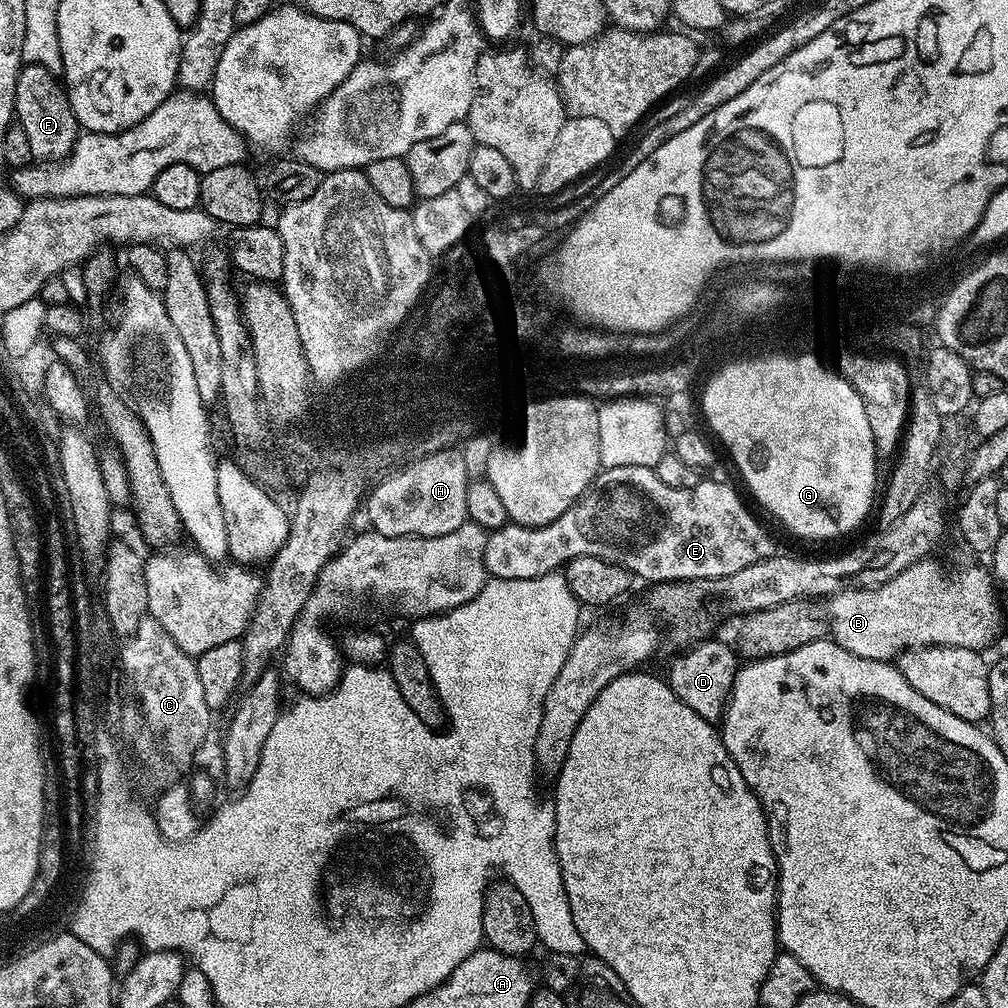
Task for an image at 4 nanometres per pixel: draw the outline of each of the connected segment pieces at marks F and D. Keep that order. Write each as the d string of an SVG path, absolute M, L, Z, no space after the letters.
M37 64L21 67L16 87L15 119L19 128L26 130L26 139L30 141L30 150L37 161L62 160L71 154L76 144L78 125L67 91L57 73Z
M700 640L669 662L666 679L674 694L678 694L678 698L682 698L682 702L686 702L694 714L716 722L723 717L724 709L728 707L732 682L738 671L736 660L738 661L738 653L723 640Z

